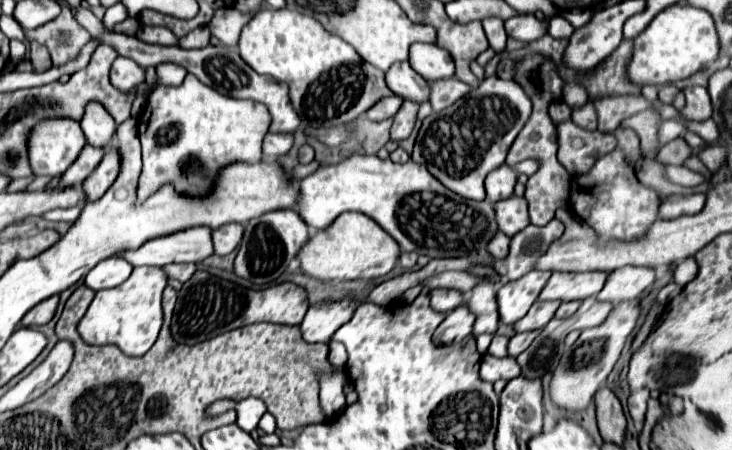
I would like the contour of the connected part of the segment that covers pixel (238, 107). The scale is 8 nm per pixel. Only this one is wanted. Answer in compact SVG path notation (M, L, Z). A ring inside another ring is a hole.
M192 74L180 86L158 86L138 120L144 162L138 182L138 202L150 198L164 184L170 184L176 194L206 198L214 192L220 170L228 164L262 162L262 142L270 124L272 118L264 104L224 96L204 86Z

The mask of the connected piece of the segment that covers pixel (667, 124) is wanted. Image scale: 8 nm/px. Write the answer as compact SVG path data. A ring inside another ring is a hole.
M676 118L674 120L664 120L660 124L660 130L658 130L658 142L660 142L660 146L664 146L666 142L670 142L674 138L684 136L684 132L686 132L686 126L680 124L680 120L676 120Z

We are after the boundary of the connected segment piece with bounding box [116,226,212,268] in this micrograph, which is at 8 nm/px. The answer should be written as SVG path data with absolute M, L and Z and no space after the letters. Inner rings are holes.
M186 228L184 232L174 232L168 236L160 236L148 240L138 250L118 252L118 258L124 258L134 268L136 266L168 266L168 264L200 264L204 258L212 254L212 238L210 230Z

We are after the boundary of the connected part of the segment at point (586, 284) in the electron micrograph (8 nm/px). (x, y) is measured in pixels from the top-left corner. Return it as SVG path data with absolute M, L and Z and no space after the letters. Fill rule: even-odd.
M552 274L546 286L542 288L538 300L560 300L560 302L570 302L570 300L586 300L590 296L596 296L602 286L604 278L608 274Z

